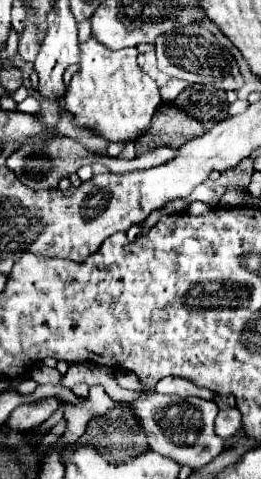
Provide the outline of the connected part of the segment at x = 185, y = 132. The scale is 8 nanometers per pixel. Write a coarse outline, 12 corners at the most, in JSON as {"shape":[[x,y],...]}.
{"shape":[[163,104],[137,154],[179,148],[205,134],[187,112]]}

